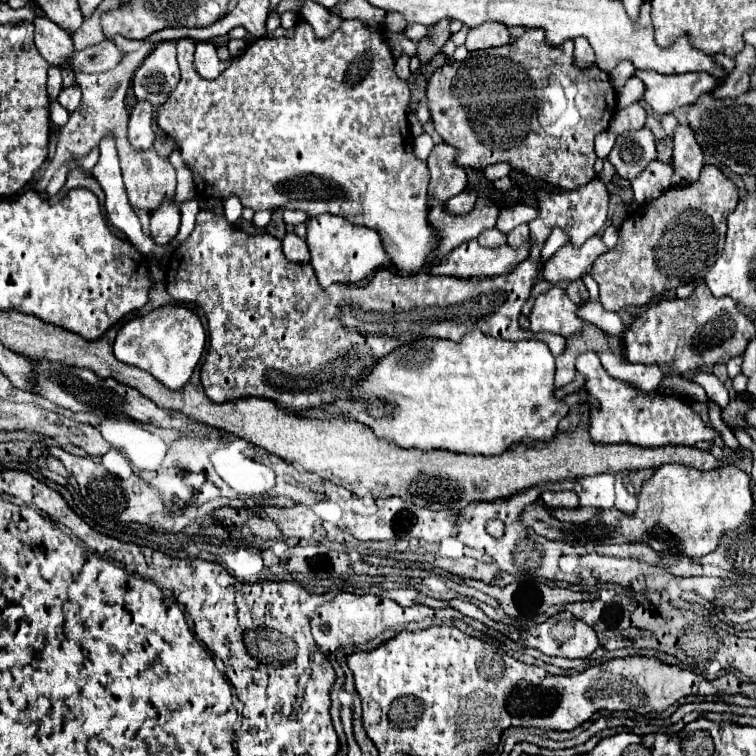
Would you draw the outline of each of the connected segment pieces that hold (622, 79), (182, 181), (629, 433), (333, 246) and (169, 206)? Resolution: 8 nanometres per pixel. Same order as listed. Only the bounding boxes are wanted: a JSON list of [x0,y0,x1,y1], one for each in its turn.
[[610,62,634,90],[168,150,196,204],[576,352,720,446],[306,214,390,290],[150,202,180,246]]

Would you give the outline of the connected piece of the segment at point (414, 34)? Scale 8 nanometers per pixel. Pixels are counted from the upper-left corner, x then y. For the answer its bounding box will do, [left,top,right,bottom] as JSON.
[404,24,428,42]

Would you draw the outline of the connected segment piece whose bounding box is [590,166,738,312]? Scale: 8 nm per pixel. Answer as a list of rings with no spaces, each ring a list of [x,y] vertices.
[[[704,166],[696,184],[684,188],[670,188],[650,204],[640,206],[620,226],[618,244],[602,254],[590,276],[600,286],[600,302],[606,310],[618,312],[630,306],[646,306],[654,296],[676,290],[680,284],[696,282],[706,276],[708,268],[718,260],[726,240],[726,216],[738,204],[738,188],[716,166]]]

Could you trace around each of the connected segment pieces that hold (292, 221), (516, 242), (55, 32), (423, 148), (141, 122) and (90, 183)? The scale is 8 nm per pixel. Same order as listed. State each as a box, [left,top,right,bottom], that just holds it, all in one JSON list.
[[284,210,308,226],[508,224,530,248],[34,18,74,66],[414,134,434,160],[128,102,156,150],[66,170,104,206]]

